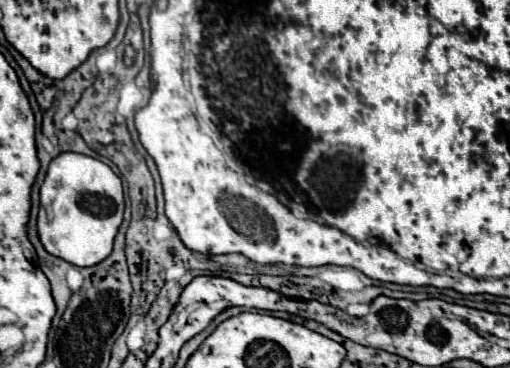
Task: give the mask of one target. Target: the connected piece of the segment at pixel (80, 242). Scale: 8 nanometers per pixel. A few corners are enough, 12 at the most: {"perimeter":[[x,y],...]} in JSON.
{"perimeter":[[61,152],[41,184],[39,238],[75,266],[111,254],[121,178]]}

